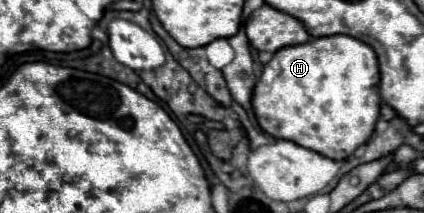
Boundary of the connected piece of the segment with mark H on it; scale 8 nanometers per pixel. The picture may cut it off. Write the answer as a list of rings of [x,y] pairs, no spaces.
[[[330,35],[276,51],[254,87],[252,105],[258,125],[270,137],[286,137],[286,141],[314,149],[324,157],[344,159],[364,145],[376,127],[380,117],[378,81],[378,61],[370,45],[348,35]]]

